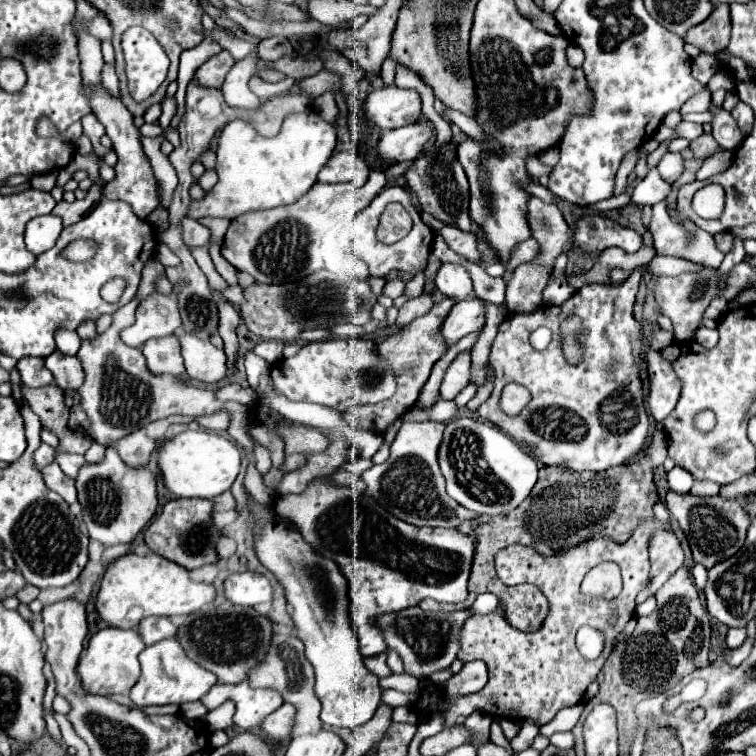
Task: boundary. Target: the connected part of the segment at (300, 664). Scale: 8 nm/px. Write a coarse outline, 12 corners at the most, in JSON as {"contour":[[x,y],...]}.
{"contour":[[272,634],[252,688],[296,708],[292,738],[322,728],[314,668],[296,636]]}

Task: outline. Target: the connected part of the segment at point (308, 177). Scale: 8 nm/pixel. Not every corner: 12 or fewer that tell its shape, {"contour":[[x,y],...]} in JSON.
{"contour":[[316,110],[280,134],[224,126],[218,182],[188,218],[294,204],[336,146]]}

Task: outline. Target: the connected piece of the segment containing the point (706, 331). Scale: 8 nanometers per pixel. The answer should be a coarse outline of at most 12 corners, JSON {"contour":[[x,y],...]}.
{"contour":[[700,328],[696,342],[704,348],[718,344],[718,330]]}

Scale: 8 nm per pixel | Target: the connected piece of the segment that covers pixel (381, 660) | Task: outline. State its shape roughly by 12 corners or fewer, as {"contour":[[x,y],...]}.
{"contour":[[386,652],[364,658],[364,664],[378,678],[390,676]]}

